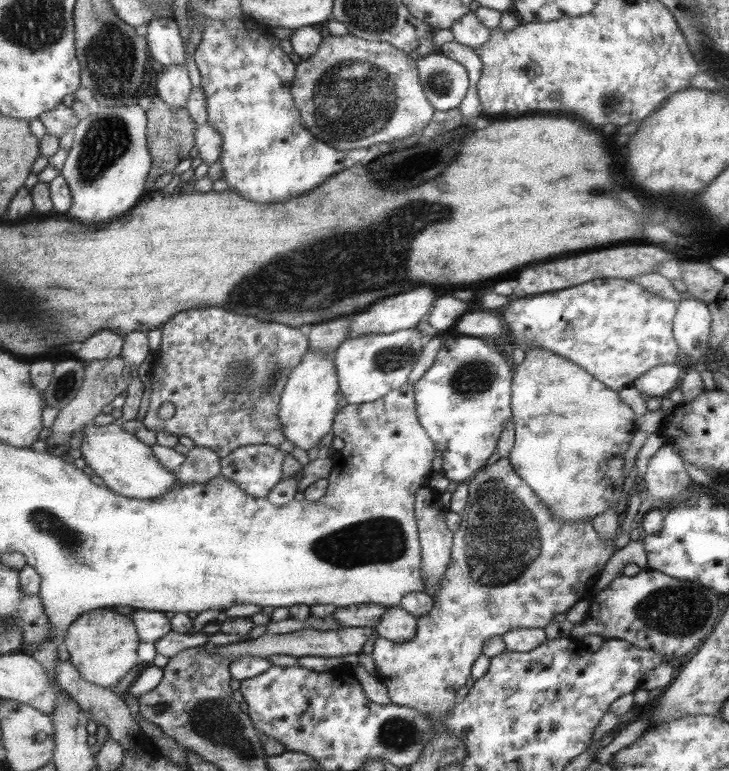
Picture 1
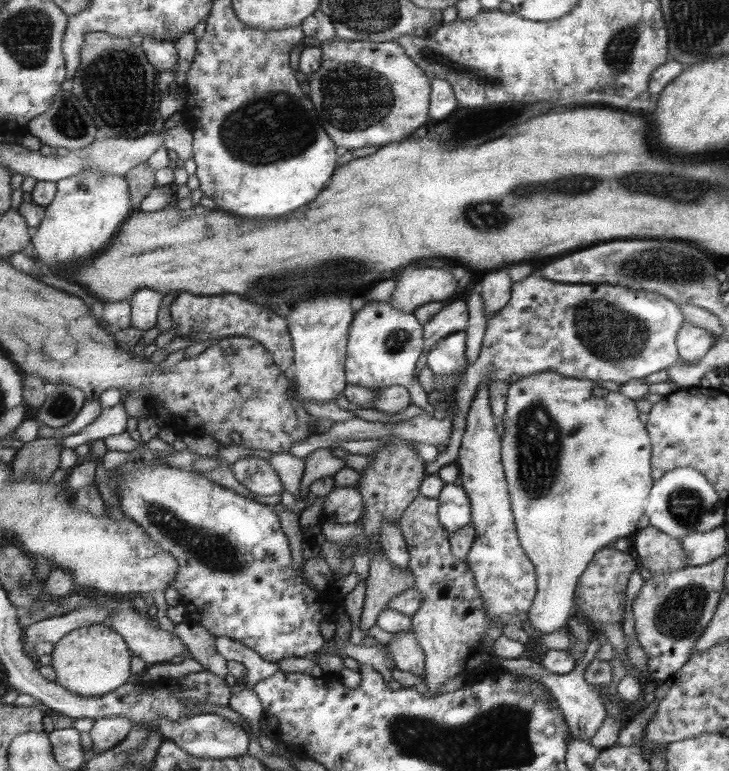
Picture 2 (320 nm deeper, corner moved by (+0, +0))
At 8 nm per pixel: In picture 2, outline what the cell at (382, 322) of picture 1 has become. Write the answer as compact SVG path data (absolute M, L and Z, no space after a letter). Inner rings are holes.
M415 268L413 272L400 274L395 291L391 294L389 304L399 310L413 312L416 306L427 304L427 302L443 301L449 298L457 290L457 280L449 270L443 268Z

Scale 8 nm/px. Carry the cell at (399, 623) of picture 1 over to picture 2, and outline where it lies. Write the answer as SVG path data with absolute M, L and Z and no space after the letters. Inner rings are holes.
M413 630L395 633L387 645L391 652L395 669L411 673L415 676L424 674L425 655L414 638Z

